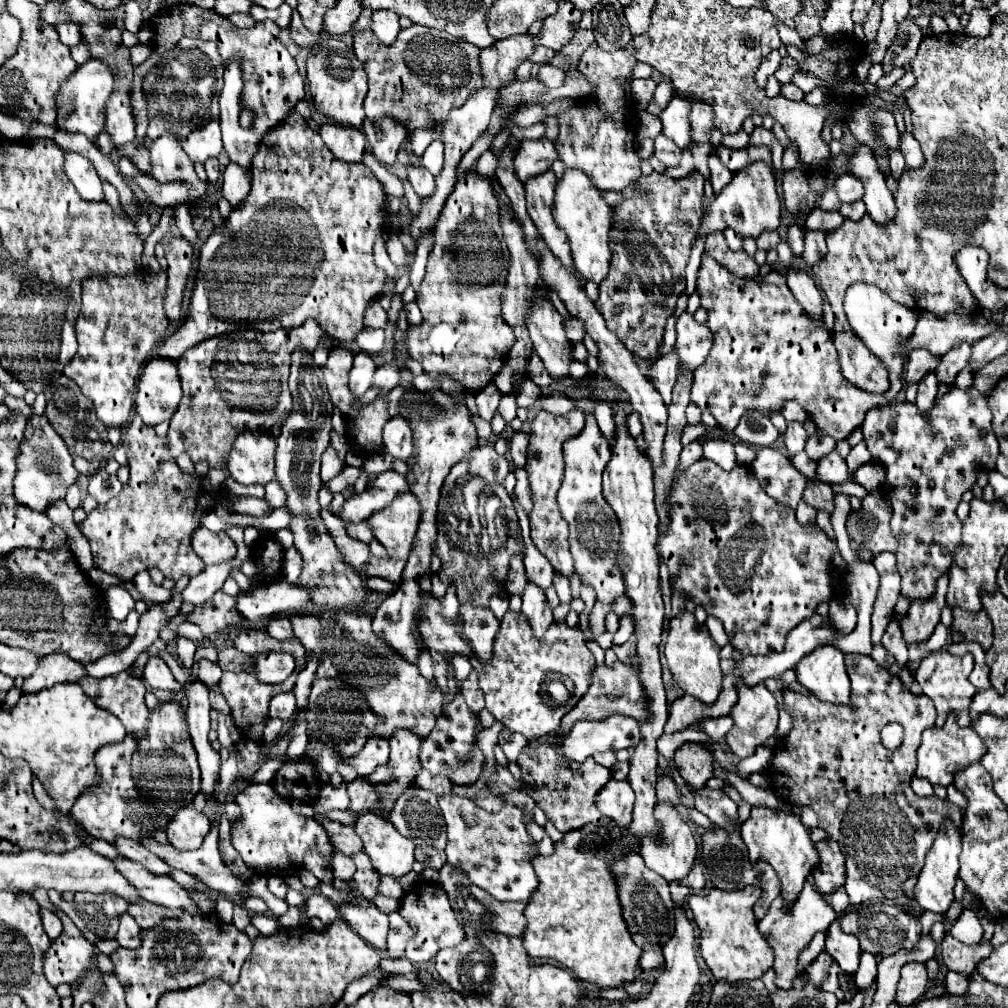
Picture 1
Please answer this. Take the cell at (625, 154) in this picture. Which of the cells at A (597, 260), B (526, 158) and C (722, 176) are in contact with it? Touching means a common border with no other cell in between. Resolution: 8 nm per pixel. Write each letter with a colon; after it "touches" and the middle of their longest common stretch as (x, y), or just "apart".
A: touches (588, 177)
B: touches (555, 150)
C: apart

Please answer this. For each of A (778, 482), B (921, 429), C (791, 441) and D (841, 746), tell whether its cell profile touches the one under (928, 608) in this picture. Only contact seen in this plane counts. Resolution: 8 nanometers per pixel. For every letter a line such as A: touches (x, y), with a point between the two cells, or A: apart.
A: apart
B: touches (933, 589)
C: apart
D: apart

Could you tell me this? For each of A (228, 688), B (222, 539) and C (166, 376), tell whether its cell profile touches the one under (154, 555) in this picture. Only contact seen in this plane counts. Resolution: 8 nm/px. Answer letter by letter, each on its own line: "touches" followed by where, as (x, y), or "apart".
A: apart
B: touches (191, 545)
C: touches (142, 420)

